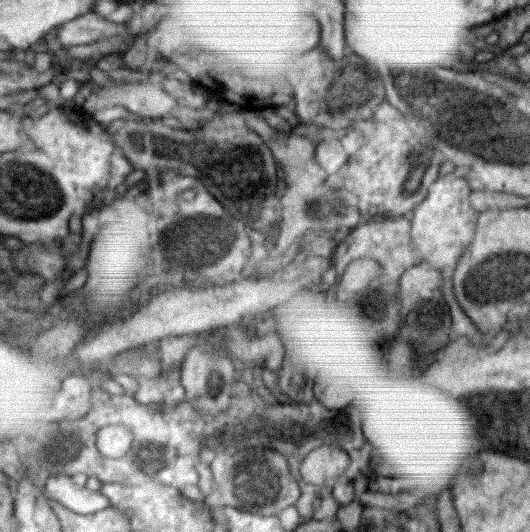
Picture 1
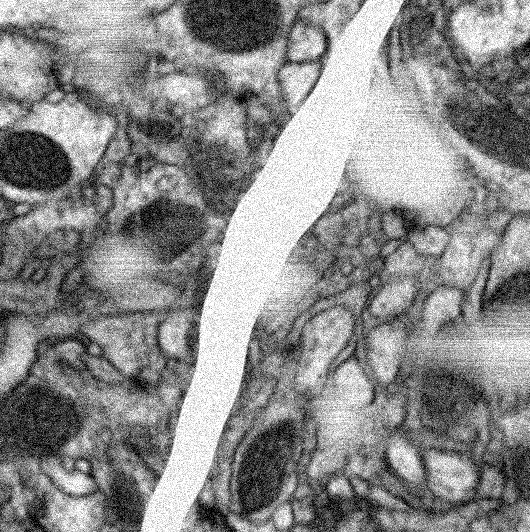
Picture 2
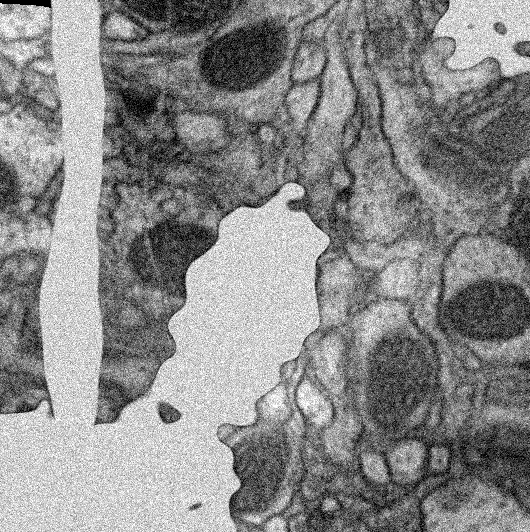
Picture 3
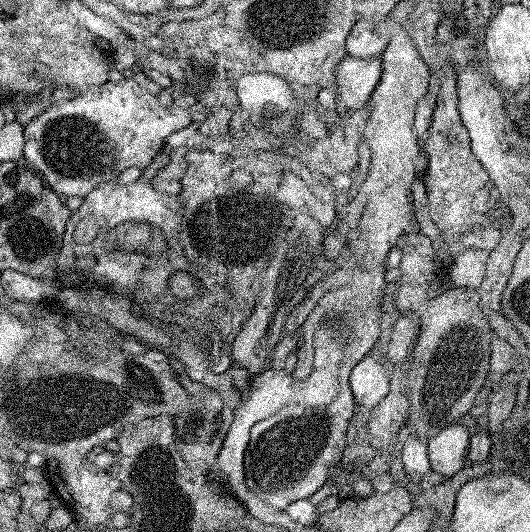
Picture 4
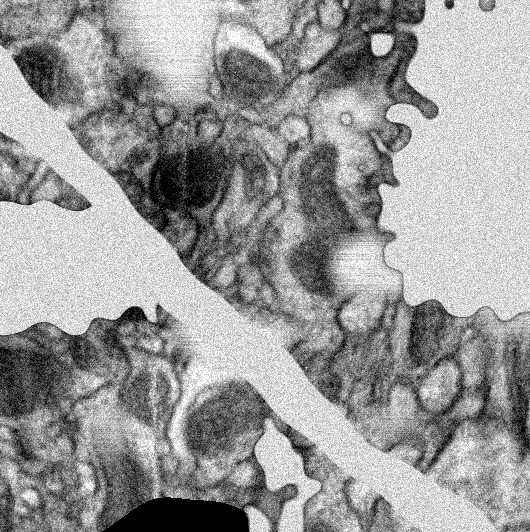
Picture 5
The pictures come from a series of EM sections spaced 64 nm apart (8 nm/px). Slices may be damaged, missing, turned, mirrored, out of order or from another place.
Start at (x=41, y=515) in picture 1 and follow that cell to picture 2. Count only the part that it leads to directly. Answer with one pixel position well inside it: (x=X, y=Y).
(x=22, y=498)

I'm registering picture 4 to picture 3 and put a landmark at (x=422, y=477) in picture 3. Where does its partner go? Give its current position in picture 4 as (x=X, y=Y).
(x=460, y=468)

